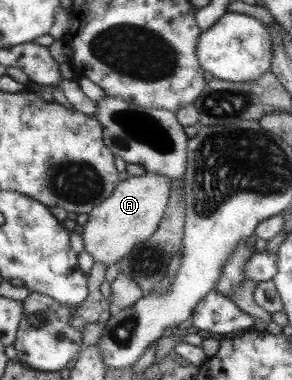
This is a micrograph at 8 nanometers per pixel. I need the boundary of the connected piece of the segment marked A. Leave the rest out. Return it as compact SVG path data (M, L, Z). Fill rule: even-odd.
M146 171L140 176L118 181L112 193L87 214L88 220L80 234L82 251L88 252L94 262L108 267L117 264L135 245L146 241L160 225L166 210L170 181L166 176Z

